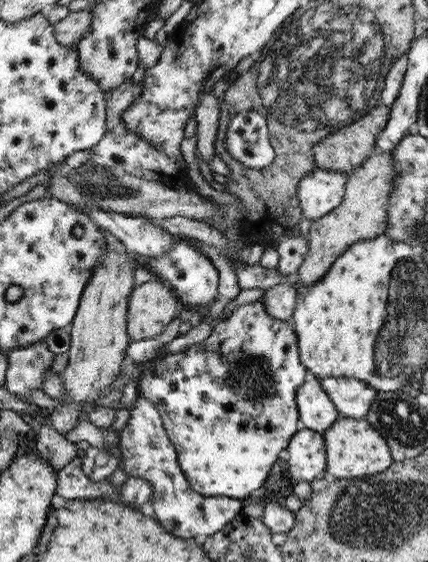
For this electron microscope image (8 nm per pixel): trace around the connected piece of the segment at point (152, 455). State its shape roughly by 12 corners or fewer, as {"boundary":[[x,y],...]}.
{"boundary":[[136,397],[118,430],[123,469],[151,484],[155,519],[185,539],[243,512],[193,491],[157,407]]}

